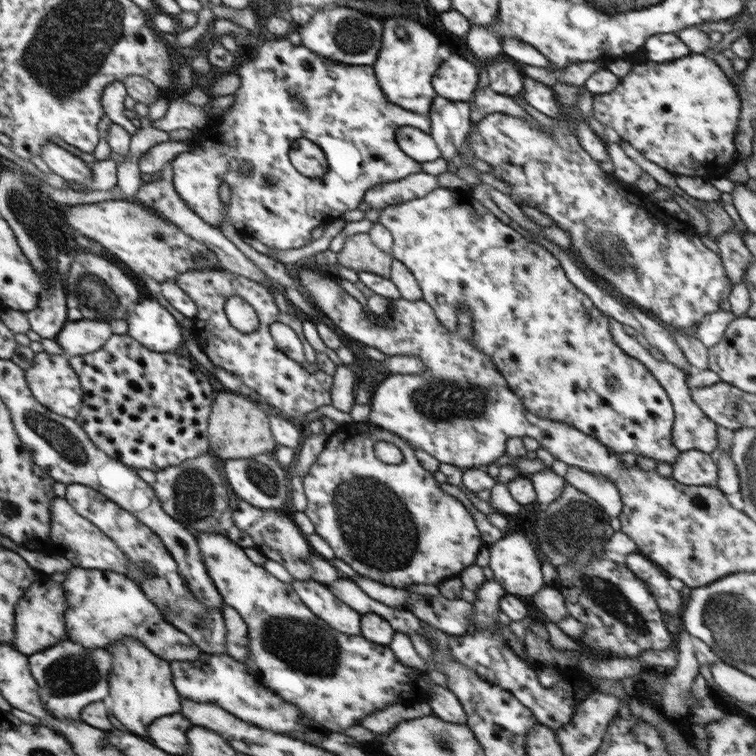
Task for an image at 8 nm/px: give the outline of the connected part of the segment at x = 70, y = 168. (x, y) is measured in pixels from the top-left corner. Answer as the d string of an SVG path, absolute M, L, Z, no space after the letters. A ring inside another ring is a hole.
M52 142L46 143L39 155L48 164L51 172L59 174L68 182L79 182L90 187L92 172L88 172L86 164L76 158L75 154L70 154L68 150Z

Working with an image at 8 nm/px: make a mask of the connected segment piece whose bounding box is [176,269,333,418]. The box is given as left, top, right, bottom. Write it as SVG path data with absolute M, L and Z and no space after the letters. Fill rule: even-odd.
M218 269L182 273L176 278L176 284L196 304L197 314L189 321L193 334L197 336L196 343L215 366L235 374L246 386L254 388L260 394L258 402L270 402L274 408L282 410L290 418L302 418L320 406L331 404L333 376L320 370L316 363L317 352L307 343L302 333L303 319L296 313L280 312L273 294L265 286L260 286L250 278ZM232 296L246 299L246 302L256 310L260 325L254 332L240 332L226 319L225 303ZM275 322L290 326L299 336L304 345L306 364L294 361L276 347L269 331L270 325Z

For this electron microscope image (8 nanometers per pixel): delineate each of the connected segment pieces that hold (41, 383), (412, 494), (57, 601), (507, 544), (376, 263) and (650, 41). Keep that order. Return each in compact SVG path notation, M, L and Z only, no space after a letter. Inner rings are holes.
M40 352L35 354L32 366L25 369L26 378L32 388L33 395L45 405L52 413L75 420L78 417L78 410L81 410L84 403L82 390L78 386L78 372L70 364L68 357L54 355L52 353Z
M353 422L339 425L337 430L328 436L324 450L303 476L303 487L307 496L305 513L313 522L316 534L320 534L332 546L336 556L346 564L350 564L356 572L386 586L396 588L408 588L412 584L438 586L442 581L459 576L462 570L472 566L482 548L480 531L476 528L474 518L466 510L466 506L456 497L440 489L433 472L420 465L408 441L372 423ZM379 440L392 442L398 446L403 453L403 461L400 464L380 461L374 453L374 445Z
M46 576L42 583L30 587L30 592L22 595L22 604L18 606L18 636L14 635L12 646L27 657L36 652L45 650L60 643L66 638L65 610L66 591L63 583L54 582L50 576Z
M510 534L490 548L494 580L510 594L534 596L545 584L542 562L524 534Z
M368 233L349 236L337 253L337 265L346 266L356 272L371 272L382 278L391 279L393 255L378 248Z
M668 33L662 36L650 36L646 39L642 51L648 61L658 63L686 57L691 53L691 48L682 42L677 33Z

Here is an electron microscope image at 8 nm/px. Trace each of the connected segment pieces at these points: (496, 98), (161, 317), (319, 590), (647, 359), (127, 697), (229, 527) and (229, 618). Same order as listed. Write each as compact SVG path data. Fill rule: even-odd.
M489 87L475 91L473 100L469 102L469 108L471 109L471 130L475 128L486 115L494 112L537 122L536 119L531 117L530 113L526 112L524 108L520 107L511 96L498 94Z
M148 298L142 300L142 304L130 312L126 321L129 328L127 333L153 352L176 351L182 344L182 334L176 318L158 302Z
M294 579L291 585L303 604L334 630L347 635L360 635L360 614L342 604L326 586L310 579Z
M608 316L608 321L610 321L609 329L616 345L622 348L626 354L644 364L656 377L656 380L665 388L669 399L672 401L675 412L675 420L672 428L674 446L676 446L680 452L696 449L711 456L716 456L718 452L718 426L693 402L691 395L692 390L689 389L687 385L687 374L683 370L676 368L671 362L660 361L653 358L649 354L649 351L640 345L636 337L628 335L624 329L622 329L622 324L616 322L612 316Z
M126 637L105 647L112 653L114 668L110 671L110 696L114 700L114 716L138 736L146 736L146 726L168 714L180 712L180 696L172 686L170 664L148 650L136 637Z
M212 452L186 460L178 466L164 468L156 472L156 481L151 484L159 501L171 517L181 521L194 535L200 532L220 534L234 544L244 548L254 548L252 537L234 524L229 509L228 487L226 480L218 471L218 461Z
M224 604L221 608L226 627L226 654L236 660L242 661L249 653L249 636L247 624L239 612L230 605Z

